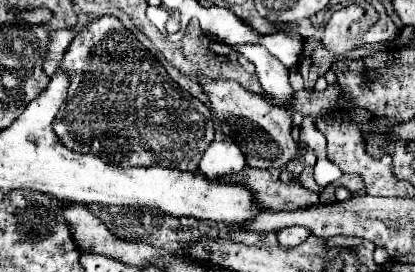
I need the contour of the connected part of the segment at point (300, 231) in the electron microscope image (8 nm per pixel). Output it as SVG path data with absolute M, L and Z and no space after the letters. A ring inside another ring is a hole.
M290 226L290 228L284 228L284 230L278 232L278 242L284 248L294 248L294 246L302 244L310 234L312 232L304 226Z

